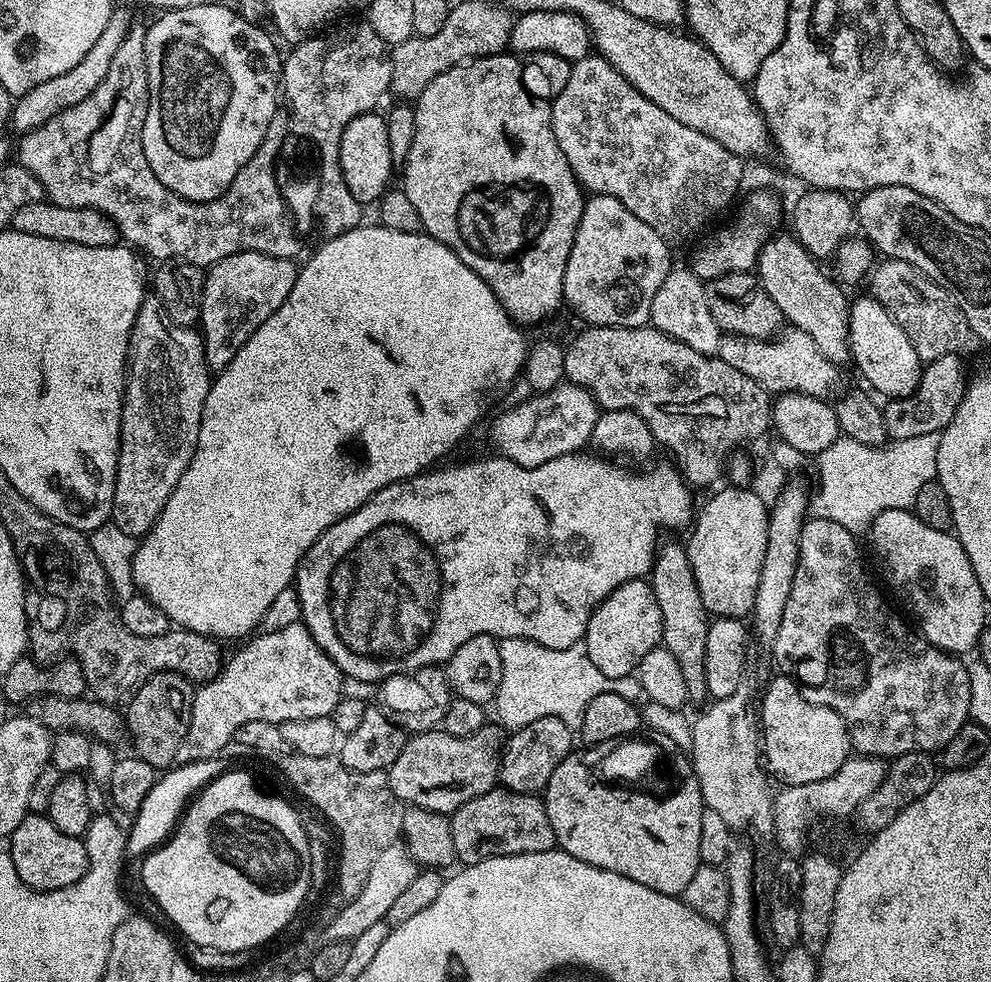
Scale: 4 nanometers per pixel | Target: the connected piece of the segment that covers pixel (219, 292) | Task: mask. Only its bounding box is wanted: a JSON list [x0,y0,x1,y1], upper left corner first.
[198,252,297,373]

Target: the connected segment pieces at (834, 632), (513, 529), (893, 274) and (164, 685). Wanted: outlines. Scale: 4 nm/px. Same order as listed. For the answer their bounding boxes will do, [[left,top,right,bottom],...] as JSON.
[[770,516,970,758],[294,450,694,686],[870,259,970,362],[126,672,193,770]]

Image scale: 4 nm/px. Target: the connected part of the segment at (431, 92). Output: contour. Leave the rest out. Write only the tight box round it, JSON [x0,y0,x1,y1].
[402,54,586,326]

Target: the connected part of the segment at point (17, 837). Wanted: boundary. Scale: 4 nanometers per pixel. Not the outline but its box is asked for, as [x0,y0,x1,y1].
[10,814,88,892]

